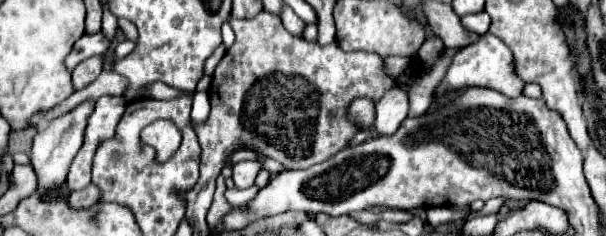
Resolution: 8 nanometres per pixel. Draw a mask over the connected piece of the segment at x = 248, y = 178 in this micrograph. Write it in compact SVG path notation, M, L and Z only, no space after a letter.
M238 162L234 164L234 182L236 182L236 188L250 188L260 172L262 164L260 162Z

